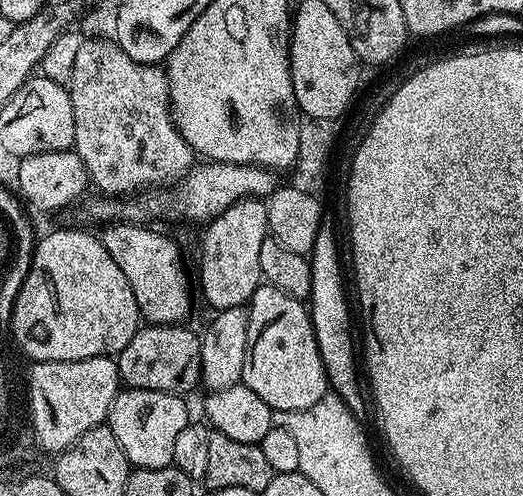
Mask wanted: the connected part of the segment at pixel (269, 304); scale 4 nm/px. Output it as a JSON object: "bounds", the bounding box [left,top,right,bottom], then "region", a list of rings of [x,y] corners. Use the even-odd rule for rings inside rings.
{"bounds":[242,284,328,410],"region":[[[261,284],[254,292],[249,316],[249,361],[243,369],[242,385],[248,386],[265,404],[277,410],[304,410],[328,393],[327,373],[317,348],[310,309],[300,299],[281,292],[270,284]]]}

